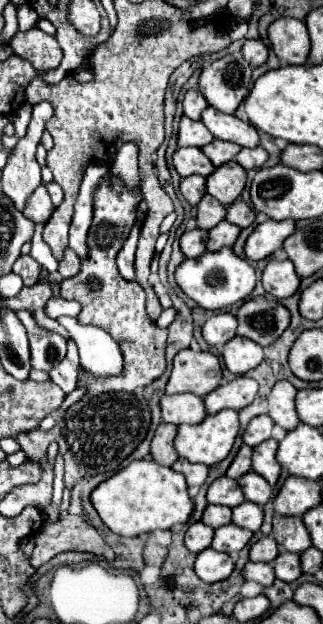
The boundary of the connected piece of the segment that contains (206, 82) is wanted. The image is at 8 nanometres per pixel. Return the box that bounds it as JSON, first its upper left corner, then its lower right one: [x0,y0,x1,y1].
[198,54,252,114]

